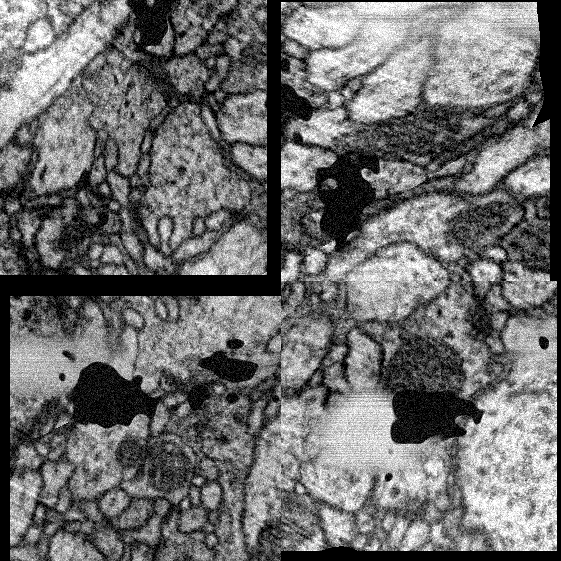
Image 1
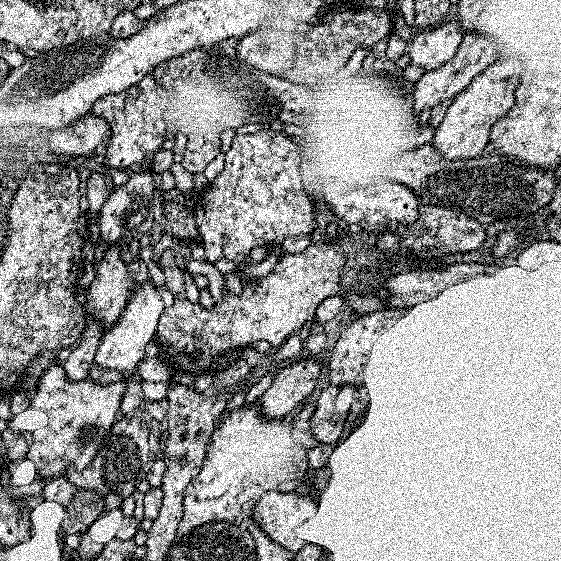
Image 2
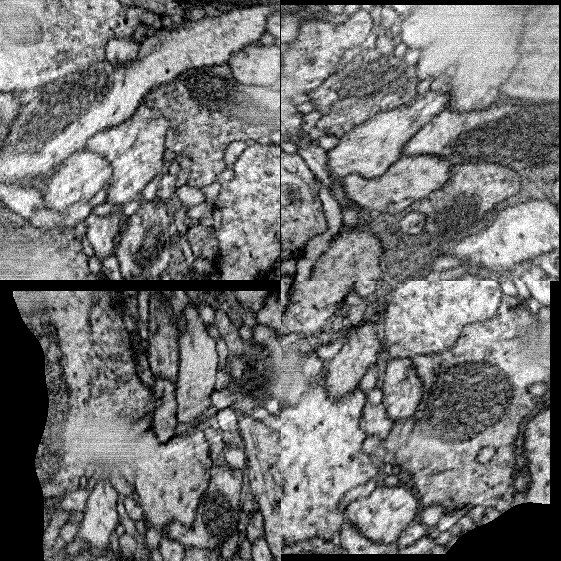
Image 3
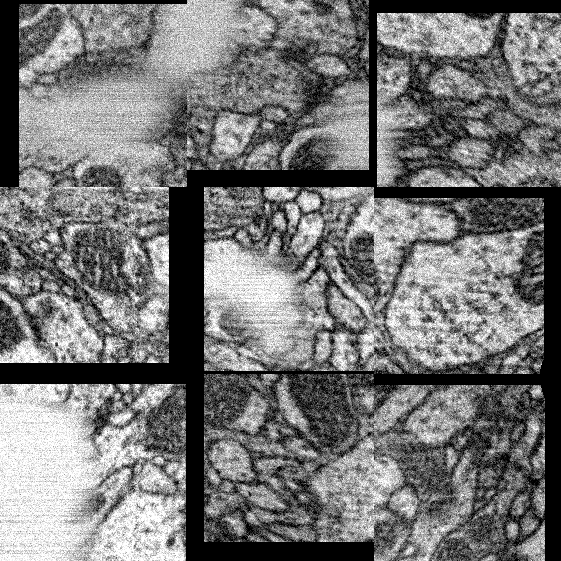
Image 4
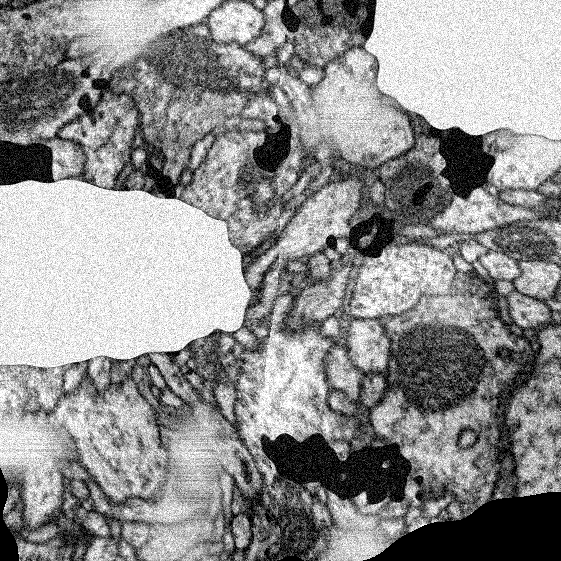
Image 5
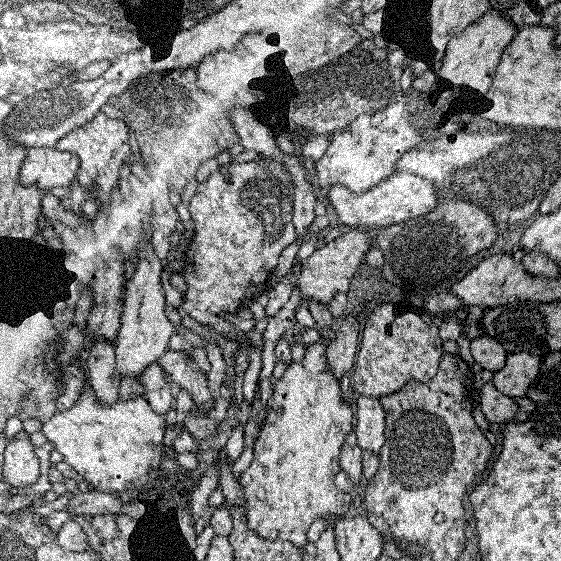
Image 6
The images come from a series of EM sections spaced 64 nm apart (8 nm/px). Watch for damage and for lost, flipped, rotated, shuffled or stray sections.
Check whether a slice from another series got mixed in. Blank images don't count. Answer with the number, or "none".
4

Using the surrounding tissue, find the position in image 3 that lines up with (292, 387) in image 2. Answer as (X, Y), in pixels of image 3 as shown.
(350, 370)

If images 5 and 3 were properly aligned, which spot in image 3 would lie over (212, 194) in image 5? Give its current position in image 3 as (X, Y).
(249, 191)

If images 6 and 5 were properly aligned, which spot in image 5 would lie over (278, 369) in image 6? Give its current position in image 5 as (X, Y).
(236, 344)

